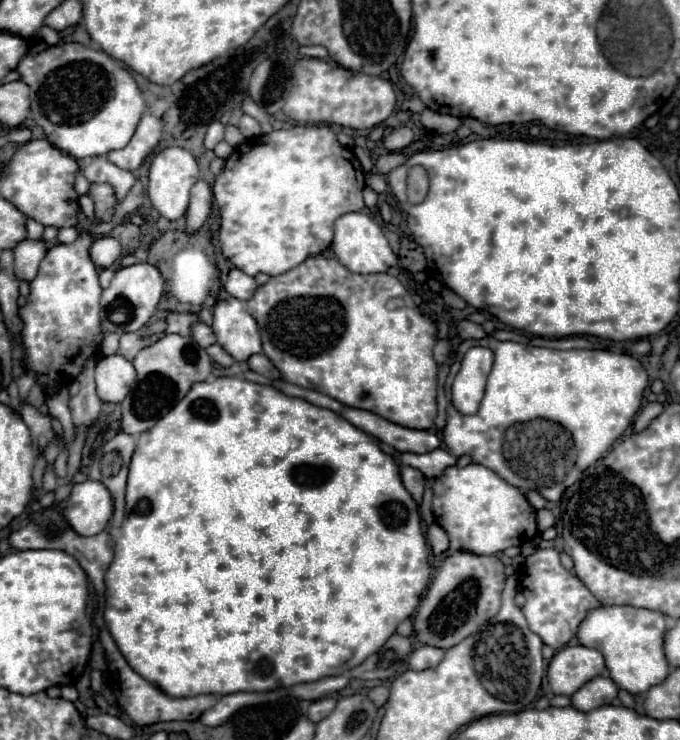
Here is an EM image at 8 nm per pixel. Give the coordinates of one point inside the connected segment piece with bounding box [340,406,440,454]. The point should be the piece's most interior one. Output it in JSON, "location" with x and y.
{"location":[403,439]}

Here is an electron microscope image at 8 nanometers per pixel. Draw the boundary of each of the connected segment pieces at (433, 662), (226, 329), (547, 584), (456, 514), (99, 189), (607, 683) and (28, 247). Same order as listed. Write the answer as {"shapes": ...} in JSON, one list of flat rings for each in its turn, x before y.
{"shapes":[[[420,646,408,656,408,664,412,670,426,670,434,668,442,662,444,650,442,648,430,648,430,646]],[[228,298,216,302,212,330,216,342,238,362,248,360,248,356,262,352,260,332,256,320,246,310,246,304,238,298]],[[540,548,534,554,530,554,524,562,524,568,526,570,522,570,522,592,526,596,526,604,522,610,528,620,528,626,534,634,542,638,544,644,548,644,554,650,560,650,576,636,576,628,584,620,586,612,598,608,600,602,576,576,572,576,562,566,560,554,552,548]],[[482,464,446,468,434,482,432,512,450,538,450,552,498,554,510,546,522,546,538,534,536,510,526,496]],[[90,184,88,196,94,202,96,218,102,222,110,222,114,218,114,208,120,202,114,196,114,188,110,188,110,184]],[[596,676,588,684,584,684,574,696,572,696,572,706,576,710,594,710,604,704,612,704,612,700,618,694,618,686,610,678]],[[22,240,14,248,14,272,18,280,32,280,38,272,38,266,42,262,42,256,46,256,48,248,44,240]]]}

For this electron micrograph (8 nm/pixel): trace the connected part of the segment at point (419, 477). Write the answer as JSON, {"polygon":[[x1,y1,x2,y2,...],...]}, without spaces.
{"polygon":[[400,466,400,474,402,474,402,482,406,486,406,490,410,494,414,494,414,500,420,504,422,502,422,488,424,488,424,474,416,468,410,466]]}

